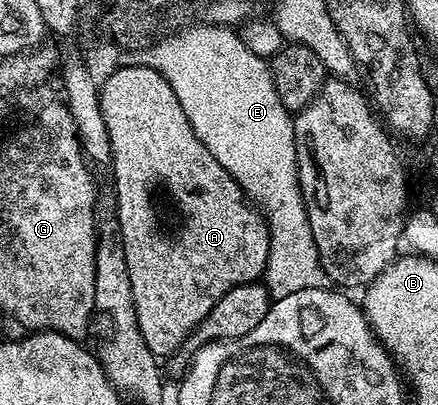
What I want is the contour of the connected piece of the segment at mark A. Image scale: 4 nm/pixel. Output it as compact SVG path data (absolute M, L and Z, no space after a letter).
M149 65L120 66L101 87L99 104L112 148L110 177L116 180L116 217L121 225L138 331L156 358L168 359L195 334L218 299L234 287L263 278L270 251L268 224L246 200L230 171L194 135L178 95L158 71Z

